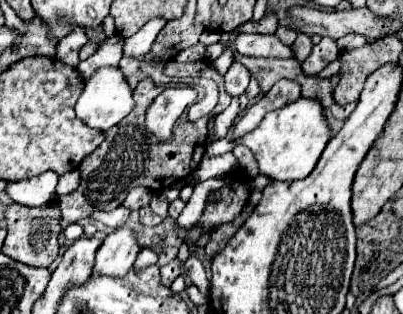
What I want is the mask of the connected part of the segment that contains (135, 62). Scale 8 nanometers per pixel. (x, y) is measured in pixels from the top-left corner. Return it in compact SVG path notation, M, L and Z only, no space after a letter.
M124 55L124 57L120 59L120 65L118 65L118 67L122 69L122 73L124 73L126 77L130 77L130 75L134 75L134 73L138 71L140 59L142 59L142 57L126 57L126 55Z

